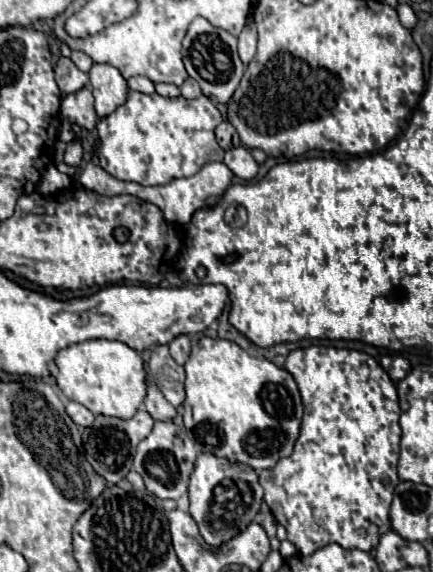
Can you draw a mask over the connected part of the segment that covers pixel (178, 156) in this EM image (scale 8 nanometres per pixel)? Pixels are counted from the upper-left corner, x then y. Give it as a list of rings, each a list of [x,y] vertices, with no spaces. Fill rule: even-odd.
[[[129,90],[125,104],[121,104],[115,112],[111,112],[109,116],[99,120],[101,168],[107,170],[117,180],[129,180],[129,182],[137,182],[141,186],[167,184],[173,178],[193,176],[207,162],[215,162],[215,160],[223,158],[223,150],[215,140],[215,128],[221,120],[223,118],[221,118],[221,112],[217,110],[217,106],[203,94],[195,100],[187,100],[183,96],[163,98],[157,92],[141,94],[141,92]]]

